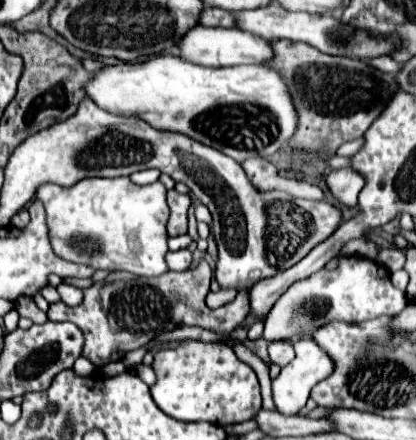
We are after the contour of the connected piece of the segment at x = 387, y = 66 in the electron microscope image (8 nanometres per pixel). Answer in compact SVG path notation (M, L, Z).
M380 57L380 59L372 59L372 61L368 61L372 67L376 67L376 69L380 69L380 71L384 71L384 73L392 73L392 75L398 75L400 73L400 63L396 63L394 59L390 59L390 57Z

